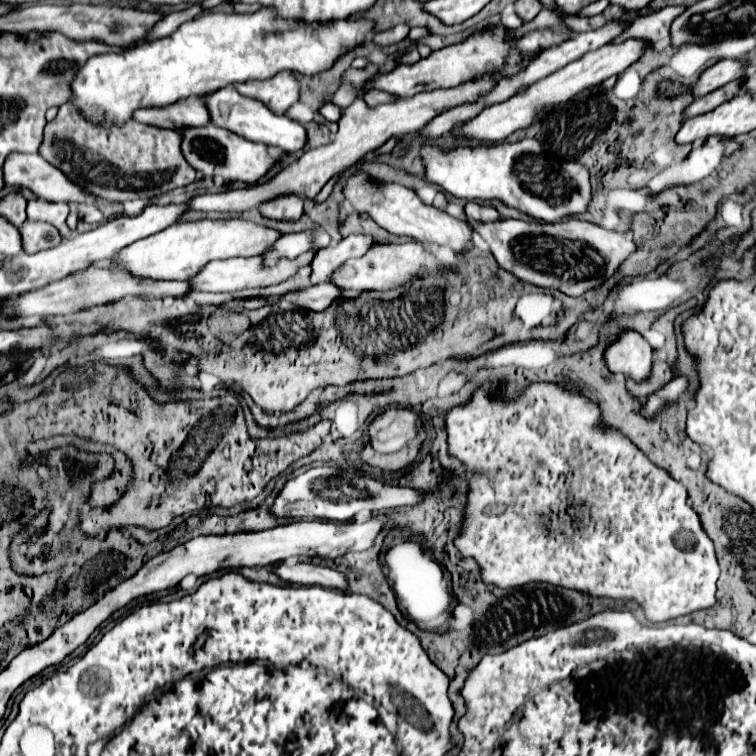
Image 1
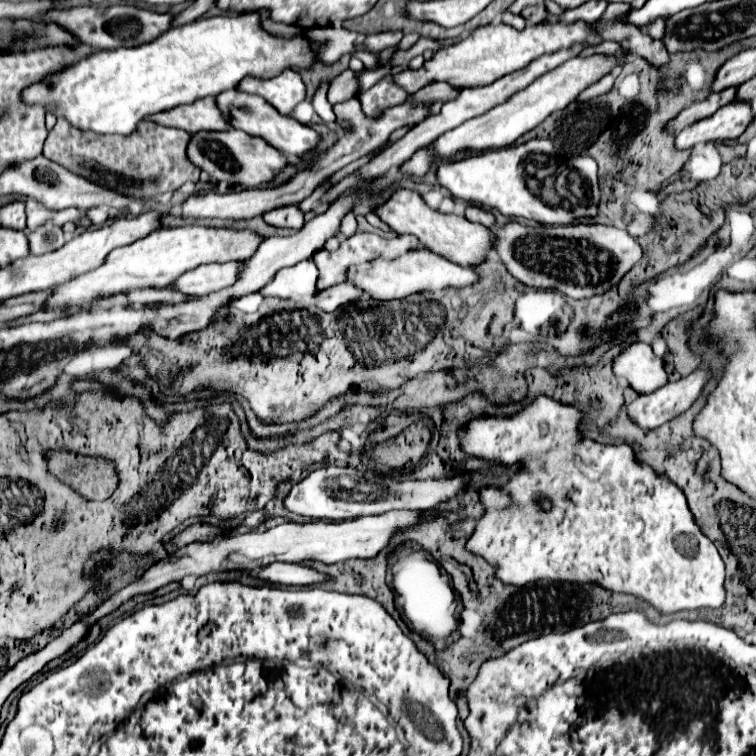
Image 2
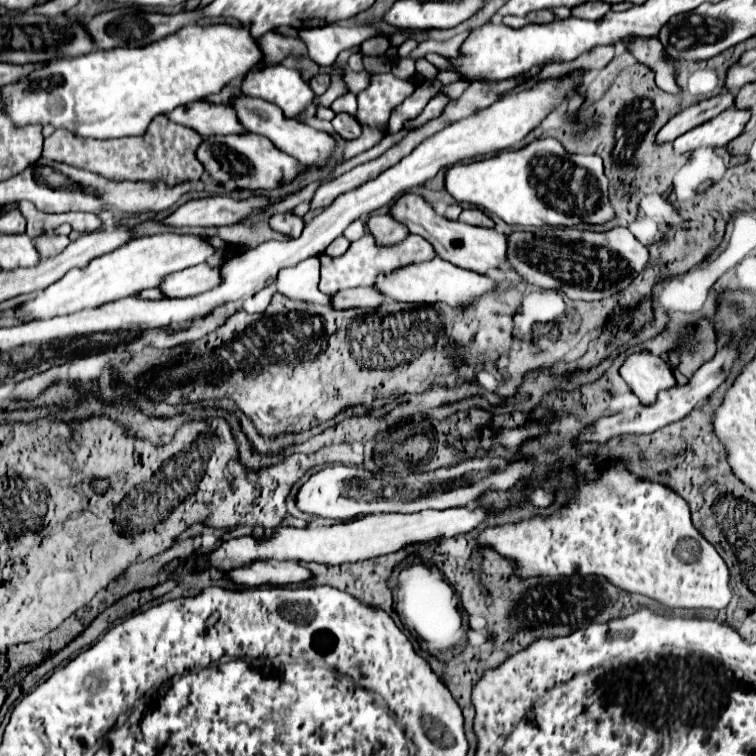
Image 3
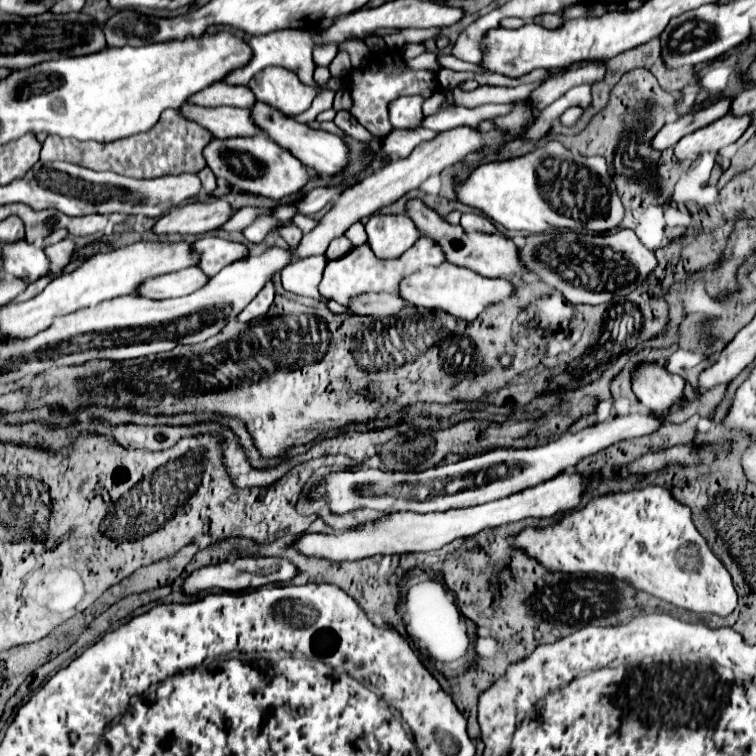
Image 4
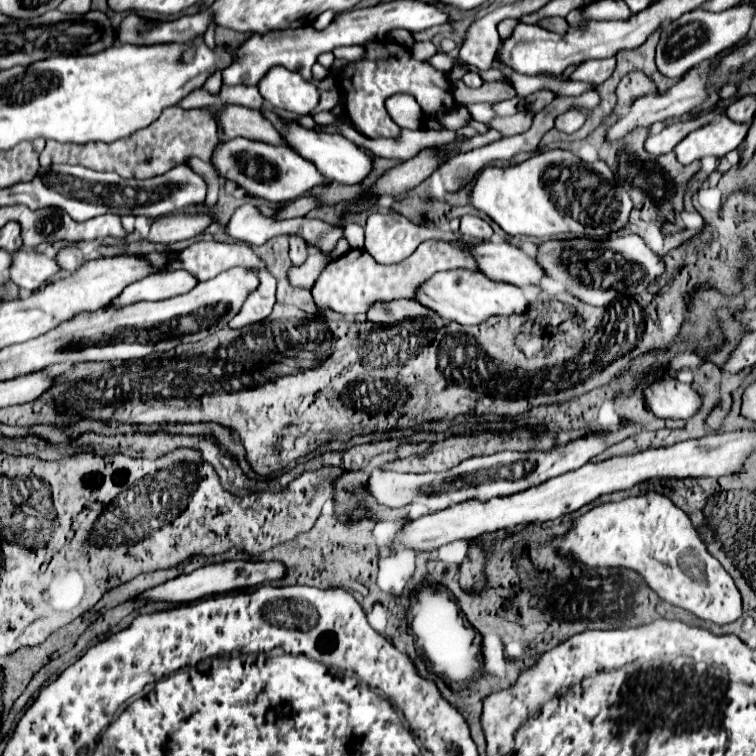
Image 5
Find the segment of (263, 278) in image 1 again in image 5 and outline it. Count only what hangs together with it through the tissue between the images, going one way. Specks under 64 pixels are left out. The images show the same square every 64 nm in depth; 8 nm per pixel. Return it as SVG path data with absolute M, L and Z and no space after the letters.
M180 270L160 272L130 284L114 302L122 306L122 304L140 302L140 300L166 300L172 296L190 292L196 284L198 280L190 272L180 272Z

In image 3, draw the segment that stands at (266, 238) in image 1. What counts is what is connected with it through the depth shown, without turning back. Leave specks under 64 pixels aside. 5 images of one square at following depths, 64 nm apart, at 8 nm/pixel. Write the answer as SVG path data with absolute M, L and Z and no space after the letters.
M174 232L136 238L124 244L122 248L92 260L84 270L70 270L62 280L48 286L36 300L30 300L20 310L16 310L14 316L30 322L30 320L48 320L54 316L72 314L82 308L96 308L104 302L114 302L114 300L138 294L144 288L158 288L164 276L170 276L172 272L180 272L188 266L202 264L214 254L222 254L224 262L232 258L232 254L212 248L208 240L210 240L208 236L174 234Z

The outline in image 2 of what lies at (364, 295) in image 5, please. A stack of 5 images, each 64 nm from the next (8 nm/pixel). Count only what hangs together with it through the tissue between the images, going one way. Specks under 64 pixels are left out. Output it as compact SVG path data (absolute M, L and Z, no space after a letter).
M364 232L354 234L354 236L350 236L350 238L342 238L338 250L332 250L332 252L320 250L320 252L316 252L316 256L312 256L312 260L316 262L316 268L318 268L316 288L318 288L318 290L324 290L324 288L328 288L328 286L346 282L346 272L348 272L350 266L354 266L354 264L372 262L372 260L376 260L378 256L390 260L390 258L394 258L394 256L398 256L398 254L404 254L404 252L408 252L408 250L412 250L412 248L418 248L418 246L420 246L420 242L416 240L416 236L410 236L410 234L398 236L398 238L394 238L394 240L384 240L384 238L380 238L378 234L364 234Z

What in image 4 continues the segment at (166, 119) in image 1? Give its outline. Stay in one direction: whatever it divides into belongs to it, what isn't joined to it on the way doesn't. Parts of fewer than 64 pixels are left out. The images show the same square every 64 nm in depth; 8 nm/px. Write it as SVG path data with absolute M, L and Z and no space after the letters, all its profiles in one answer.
M184 104L180 114L186 120L200 124L204 130L212 132L214 138L230 138L230 136L254 136L258 134L258 126L250 118L248 108L200 108L196 104Z

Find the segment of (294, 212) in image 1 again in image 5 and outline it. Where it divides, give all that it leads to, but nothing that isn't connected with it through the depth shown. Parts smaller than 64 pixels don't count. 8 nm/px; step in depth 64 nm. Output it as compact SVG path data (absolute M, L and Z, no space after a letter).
M288 236L288 240L290 240L290 260L292 260L292 264L298 266L306 260L308 248L306 248L304 240L300 240L300 236Z

